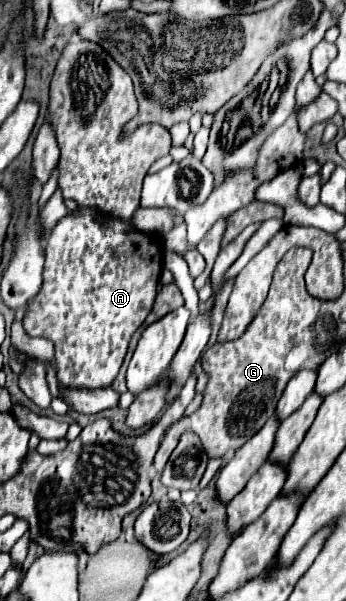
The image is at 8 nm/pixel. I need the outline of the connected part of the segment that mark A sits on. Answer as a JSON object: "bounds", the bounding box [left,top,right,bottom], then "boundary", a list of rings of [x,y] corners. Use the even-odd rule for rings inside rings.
{"bounds":[24,208,162,390],"boundary":[[[78,208],[72,216],[66,216],[62,218],[54,230],[50,232],[48,236],[48,242],[46,242],[46,248],[44,248],[44,282],[42,282],[42,288],[40,292],[36,294],[36,298],[30,300],[28,304],[28,314],[24,316],[24,330],[28,336],[32,338],[48,338],[54,342],[54,370],[56,370],[56,378],[58,378],[58,384],[60,386],[66,386],[66,388],[84,388],[84,390],[96,390],[96,388],[106,388],[114,382],[120,366],[122,366],[122,360],[126,356],[126,348],[128,348],[128,342],[132,338],[132,334],[142,326],[142,322],[146,320],[146,316],[150,314],[152,306],[154,306],[154,298],[156,298],[156,286],[158,286],[158,278],[160,278],[160,272],[162,272],[162,248],[156,240],[156,236],[148,236],[144,232],[138,232],[132,228],[130,220],[120,220],[120,218],[110,218],[110,216],[104,216],[100,212],[96,212],[94,208]]]}

